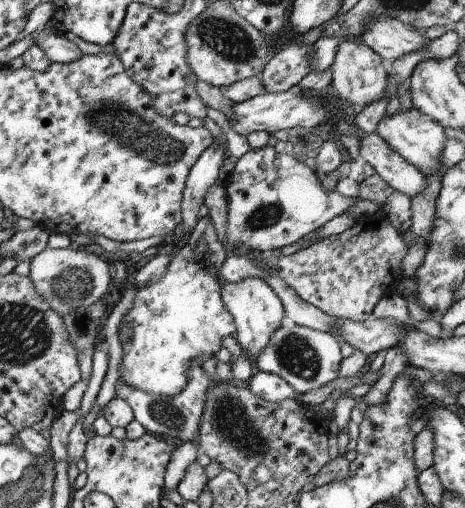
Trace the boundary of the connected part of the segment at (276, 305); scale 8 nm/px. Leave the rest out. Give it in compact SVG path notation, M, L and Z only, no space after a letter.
M246 277L238 282L220 282L220 294L226 310L234 317L237 329L234 337L241 345L242 352L252 360L261 354L268 344L270 335L281 325L285 310L280 298L270 288L270 285L258 277Z

